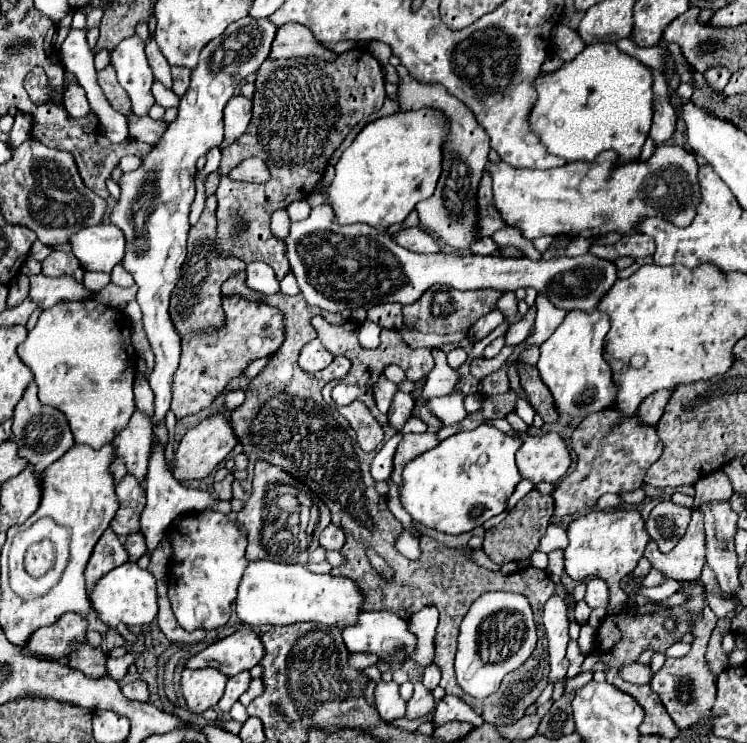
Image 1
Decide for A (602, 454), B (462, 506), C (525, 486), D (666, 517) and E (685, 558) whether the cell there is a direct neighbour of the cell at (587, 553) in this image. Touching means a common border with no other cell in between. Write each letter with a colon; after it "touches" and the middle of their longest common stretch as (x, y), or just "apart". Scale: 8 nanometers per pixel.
A: touches (584, 512)
B: apart
C: apart
D: touches (646, 530)
E: touches (645, 546)

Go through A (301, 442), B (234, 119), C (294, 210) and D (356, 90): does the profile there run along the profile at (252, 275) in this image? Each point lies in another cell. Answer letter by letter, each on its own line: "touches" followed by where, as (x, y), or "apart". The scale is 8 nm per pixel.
A: touches (256, 290)
B: apart
C: apart
D: touches (267, 265)

